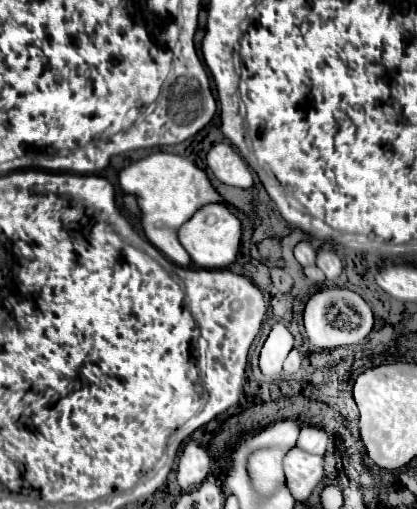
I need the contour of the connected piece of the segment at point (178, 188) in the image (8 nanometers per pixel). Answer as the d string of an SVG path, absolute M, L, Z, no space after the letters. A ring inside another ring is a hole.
M157 151L153 155L147 155L145 159L139 159L125 167L119 173L119 185L125 193L135 195L137 205L141 209L141 225L147 235L147 239L173 263L181 267L191 265L189 253L181 247L177 239L177 229L187 223L201 207L209 203L223 203L223 197L213 187L209 175L199 169L195 163L191 163L185 157Z

